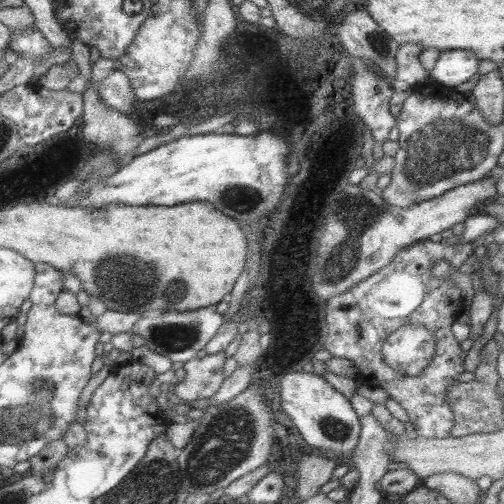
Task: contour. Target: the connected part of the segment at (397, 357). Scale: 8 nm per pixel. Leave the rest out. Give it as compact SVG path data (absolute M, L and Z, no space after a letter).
M419 324L393 330L381 348L383 362L403 376L419 376L433 358L433 334Z

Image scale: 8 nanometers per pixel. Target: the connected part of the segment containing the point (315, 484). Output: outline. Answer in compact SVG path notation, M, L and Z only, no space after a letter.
M303 455L297 465L296 495L300 500L308 499L320 491L320 487L331 479L336 460L322 455Z

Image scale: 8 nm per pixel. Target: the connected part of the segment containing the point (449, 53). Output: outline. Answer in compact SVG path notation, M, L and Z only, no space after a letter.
M444 50L439 52L436 63L428 74L435 84L453 88L469 80L477 72L480 58L466 50Z

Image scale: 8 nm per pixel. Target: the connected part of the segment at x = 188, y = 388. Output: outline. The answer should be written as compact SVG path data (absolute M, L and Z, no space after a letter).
M224 352L197 356L184 362L185 374L177 385L170 388L181 400L191 401L213 396L224 380Z

